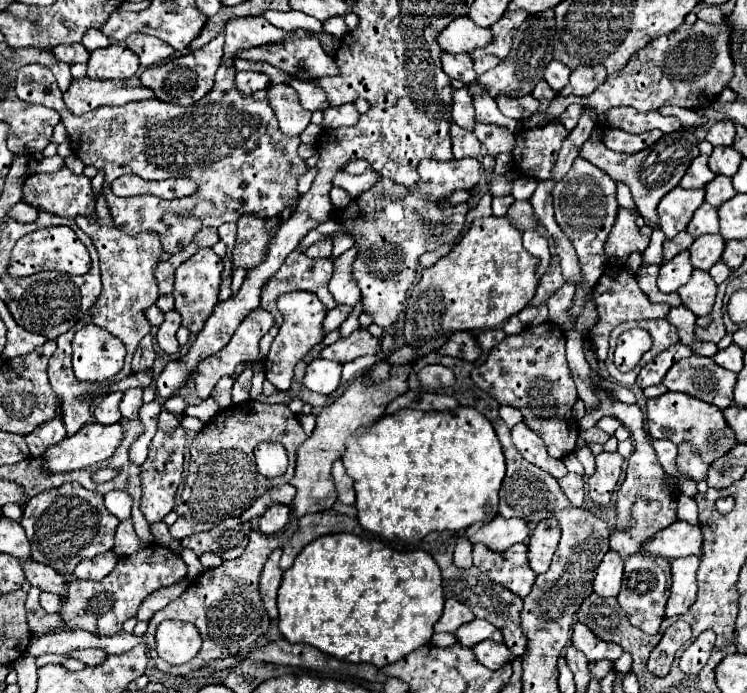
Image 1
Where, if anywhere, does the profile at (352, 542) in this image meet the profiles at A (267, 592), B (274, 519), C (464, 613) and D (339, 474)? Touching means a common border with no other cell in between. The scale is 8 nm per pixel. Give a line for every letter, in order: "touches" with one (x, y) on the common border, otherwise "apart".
A: touches (276, 595)
B: apart
C: touches (440, 616)
D: apart

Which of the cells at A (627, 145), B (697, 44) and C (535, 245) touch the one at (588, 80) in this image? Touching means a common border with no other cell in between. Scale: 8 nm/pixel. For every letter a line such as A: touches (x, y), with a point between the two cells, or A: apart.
A: apart
B: touches (583, 96)
C: apart

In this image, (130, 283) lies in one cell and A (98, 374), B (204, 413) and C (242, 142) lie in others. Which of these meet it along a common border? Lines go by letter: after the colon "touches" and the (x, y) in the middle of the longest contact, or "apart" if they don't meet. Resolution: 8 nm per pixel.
A: touches (116, 337)
B: apart
C: touches (137, 233)

